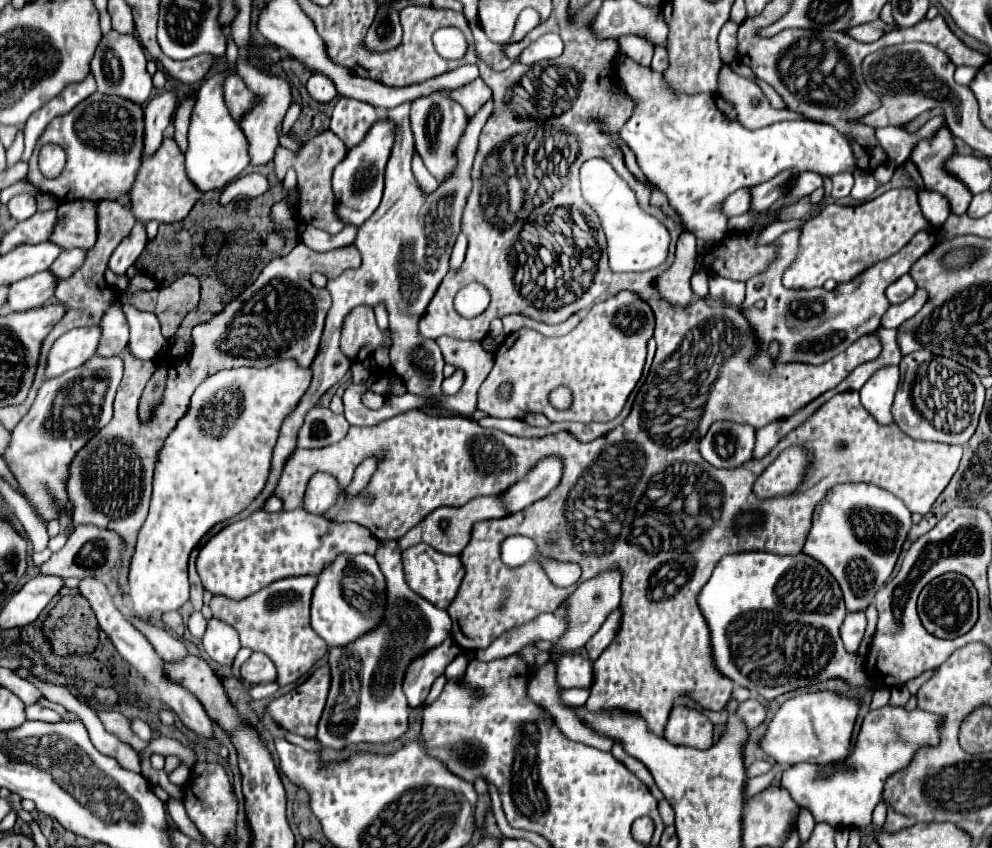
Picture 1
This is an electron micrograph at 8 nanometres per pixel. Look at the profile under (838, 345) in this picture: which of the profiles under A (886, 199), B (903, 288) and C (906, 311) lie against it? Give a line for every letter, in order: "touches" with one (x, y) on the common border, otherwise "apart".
A: touches (887, 256)
B: touches (890, 285)
C: touches (883, 314)

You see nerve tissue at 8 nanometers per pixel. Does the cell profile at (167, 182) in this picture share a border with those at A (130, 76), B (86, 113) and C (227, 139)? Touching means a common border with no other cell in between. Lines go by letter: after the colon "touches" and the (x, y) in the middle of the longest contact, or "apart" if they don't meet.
A: apart
B: touches (135, 177)
C: touches (188, 175)

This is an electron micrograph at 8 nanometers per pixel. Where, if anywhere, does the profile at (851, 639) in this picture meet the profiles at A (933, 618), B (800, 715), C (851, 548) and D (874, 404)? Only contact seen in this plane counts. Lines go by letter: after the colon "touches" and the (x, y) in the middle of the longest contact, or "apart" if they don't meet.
A: apart
B: apart
C: touches (855, 611)
D: apart

